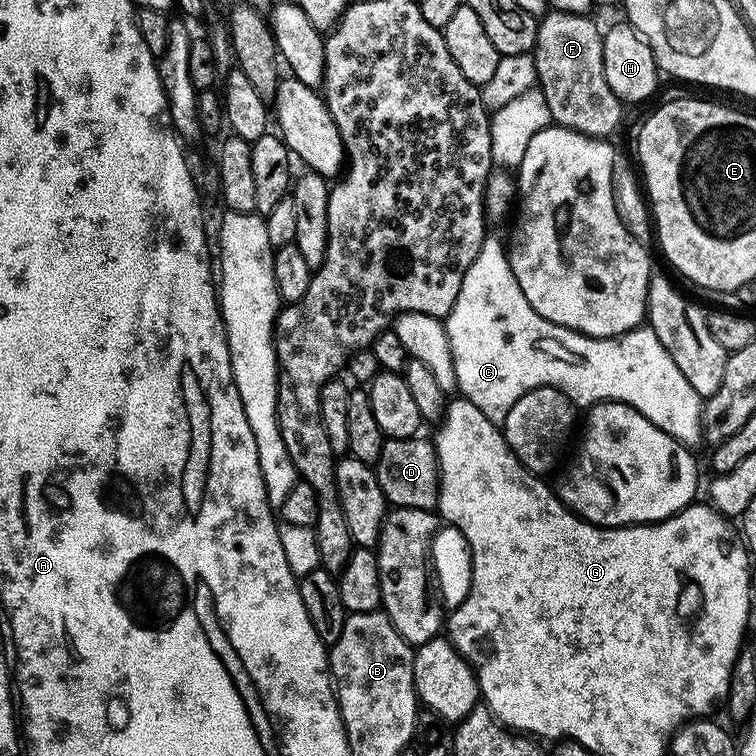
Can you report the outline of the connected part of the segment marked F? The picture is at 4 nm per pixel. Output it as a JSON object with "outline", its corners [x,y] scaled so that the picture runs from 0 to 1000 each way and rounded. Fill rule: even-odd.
{"outline":[[[721,15],[709,33],[709,56],[704,61],[701,73],[709,89],[708,110],[722,132],[729,157],[739,168],[753,169],[776,180],[804,183],[820,164],[823,134],[812,124],[812,119],[807,119],[802,108],[802,93],[796,87],[799,50],[795,38],[788,38],[783,24],[778,19],[766,21],[758,16]]]}

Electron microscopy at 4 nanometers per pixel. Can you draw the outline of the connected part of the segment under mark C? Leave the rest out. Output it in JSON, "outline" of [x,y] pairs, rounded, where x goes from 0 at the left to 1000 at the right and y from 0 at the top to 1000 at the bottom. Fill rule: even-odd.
{"outline":[[[651,310],[642,311],[640,324],[635,328],[632,341],[627,341],[627,347],[619,353],[611,368],[606,394],[590,421],[590,433],[595,463],[601,474],[601,489],[603,491],[602,512],[608,513],[607,522],[615,529],[627,532],[627,537],[632,537],[632,542],[638,542],[638,548],[643,548],[643,553],[648,553],[648,558],[653,558],[659,563],[665,562],[672,540],[680,537],[680,532],[685,532],[685,526],[690,526],[690,521],[696,521],[708,513],[737,513],[739,519],[749,521],[751,530],[763,541],[776,541],[782,536],[792,534],[795,529],[816,529],[819,534],[832,534],[839,542],[844,542],[844,548],[849,548],[856,556],[865,558],[865,563],[870,563],[870,569],[886,574],[899,587],[917,590],[915,587],[922,586],[925,589],[927,586],[926,542],[929,525],[921,520],[918,511],[913,511],[913,505],[907,505],[907,500],[902,500],[902,489],[897,489],[897,484],[892,484],[892,474],[886,474],[881,458],[876,458],[876,452],[870,452],[870,442],[865,442],[865,437],[860,433],[848,431],[824,439],[823,443],[813,447],[790,447],[790,444],[772,444],[769,439],[761,439],[749,431],[738,431],[733,426],[717,421],[717,415],[712,415],[706,410],[706,405],[701,405],[701,399],[696,399],[696,389],[690,389],[690,384],[685,378],[685,368],[680,368],[680,357],[675,357],[668,324],[664,317],[661,323],[660,315],[651,312]]]}

